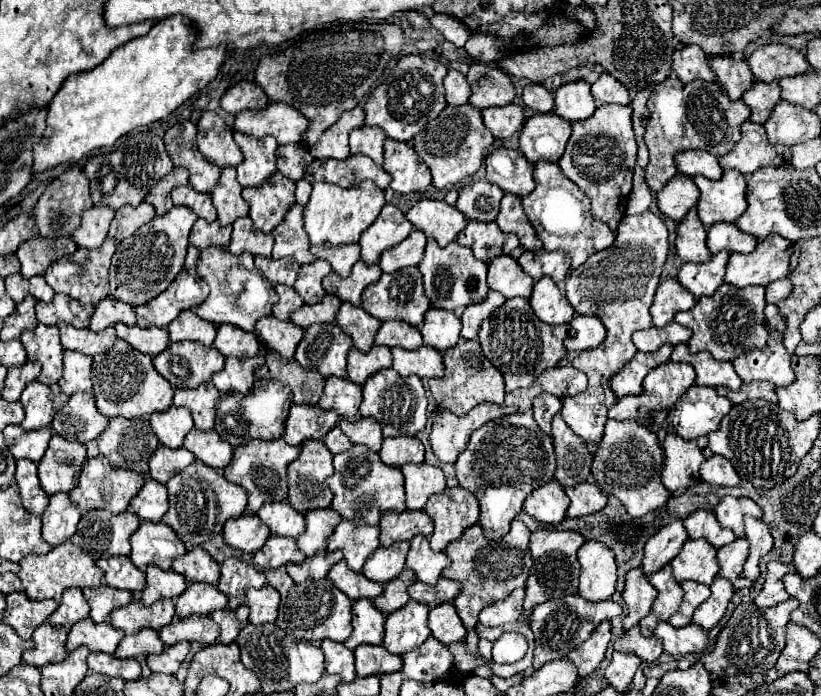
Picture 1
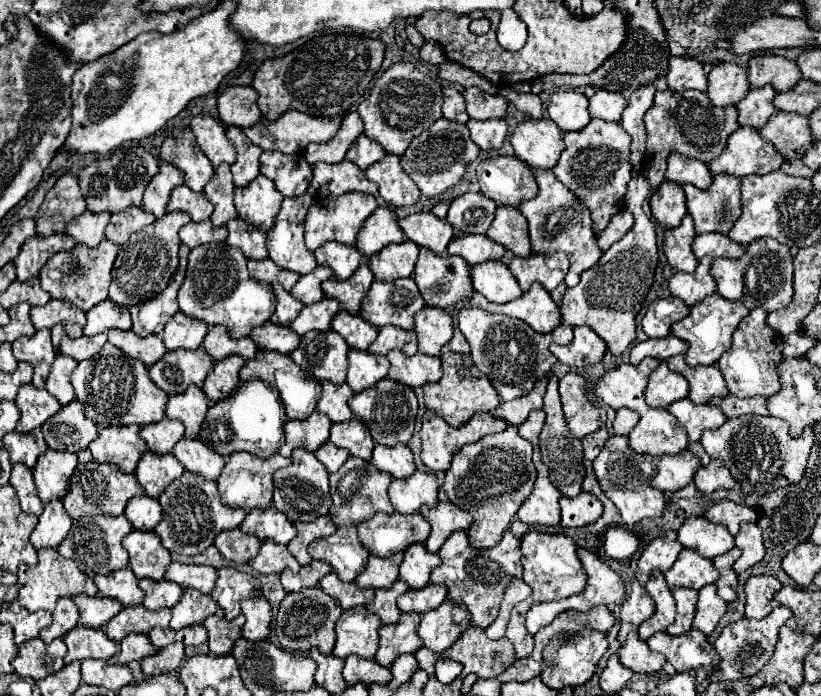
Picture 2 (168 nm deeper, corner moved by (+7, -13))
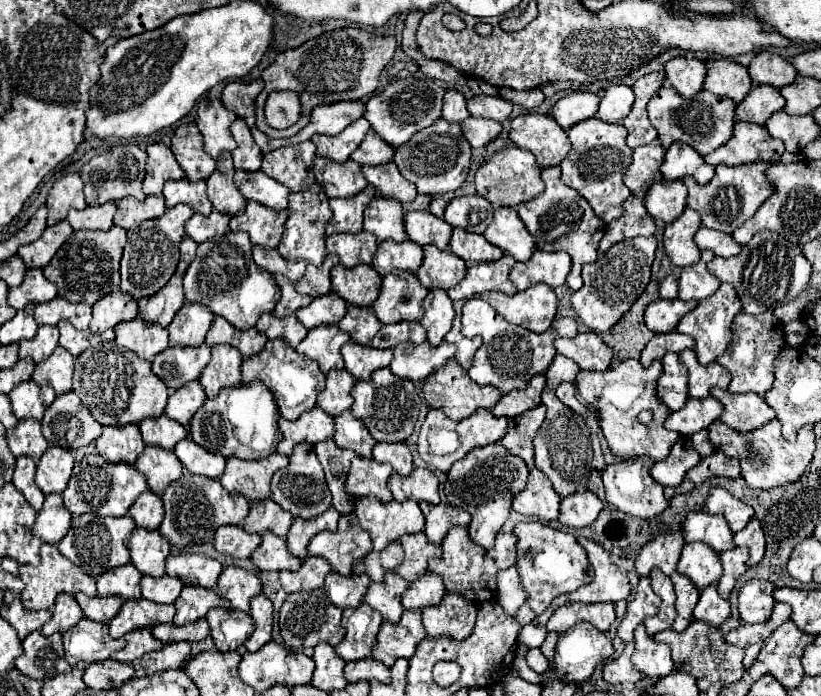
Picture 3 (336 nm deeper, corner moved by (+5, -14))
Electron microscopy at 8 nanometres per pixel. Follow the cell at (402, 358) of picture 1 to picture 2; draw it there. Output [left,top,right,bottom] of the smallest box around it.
[388,353,440,387]

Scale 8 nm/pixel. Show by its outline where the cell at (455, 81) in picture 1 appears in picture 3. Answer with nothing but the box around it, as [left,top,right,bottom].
[442,90,470,122]

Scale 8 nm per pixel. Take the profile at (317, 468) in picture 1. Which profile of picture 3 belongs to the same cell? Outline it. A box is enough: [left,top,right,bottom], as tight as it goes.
[272,444,332,518]

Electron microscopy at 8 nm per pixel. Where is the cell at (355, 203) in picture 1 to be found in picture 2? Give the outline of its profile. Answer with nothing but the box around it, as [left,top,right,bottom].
[304,193,378,251]

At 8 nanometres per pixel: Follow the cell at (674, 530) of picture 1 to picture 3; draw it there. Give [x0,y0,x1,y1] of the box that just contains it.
[636,532,684,576]

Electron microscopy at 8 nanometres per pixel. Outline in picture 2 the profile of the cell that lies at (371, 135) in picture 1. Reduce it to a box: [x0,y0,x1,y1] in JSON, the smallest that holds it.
[346,135,386,171]

